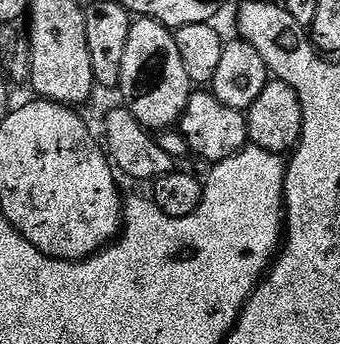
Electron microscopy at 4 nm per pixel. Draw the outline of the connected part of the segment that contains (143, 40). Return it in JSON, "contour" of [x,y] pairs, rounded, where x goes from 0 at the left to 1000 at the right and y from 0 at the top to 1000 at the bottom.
{"contour":[[[409,49],[376,90],[376,140],[365,145],[353,273],[368,314],[424,372],[444,381],[509,378],[532,355],[541,311],[565,267],[565,238],[529,172],[512,96],[441,49]]]}

